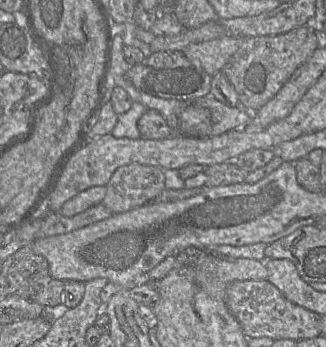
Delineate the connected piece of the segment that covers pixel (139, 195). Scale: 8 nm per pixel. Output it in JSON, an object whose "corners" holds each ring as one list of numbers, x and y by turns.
{"corners":[[130,163,114,171,102,203,113,214,123,213,157,200,164,189,162,168]]}

